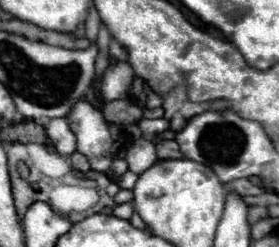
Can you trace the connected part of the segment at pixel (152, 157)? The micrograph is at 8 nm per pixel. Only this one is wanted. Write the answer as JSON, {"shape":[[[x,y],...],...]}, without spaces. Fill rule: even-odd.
{"shape":[[[136,139],[128,145],[128,167],[134,173],[142,173],[150,169],[158,161],[156,155],[156,145],[148,139]]]}

